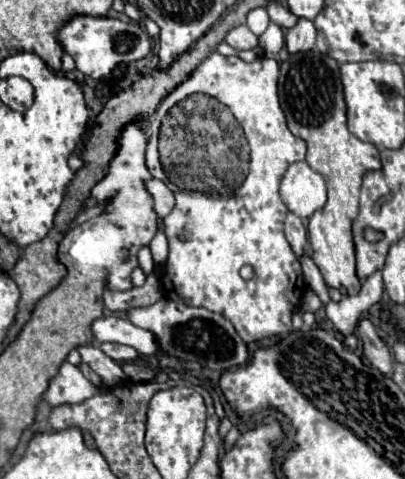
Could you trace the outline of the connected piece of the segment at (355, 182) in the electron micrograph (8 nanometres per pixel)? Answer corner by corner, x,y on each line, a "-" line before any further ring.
318,49
294,53
280,65
278,95
288,119
288,129
306,141
306,161
316,173
324,177
328,187
326,205
308,221
312,259
330,287
356,295
360,291
360,281
356,277
354,263
352,219
358,215
358,193
364,173
380,169
378,149
376,145
360,141
348,131
340,65
336,59
322,55

